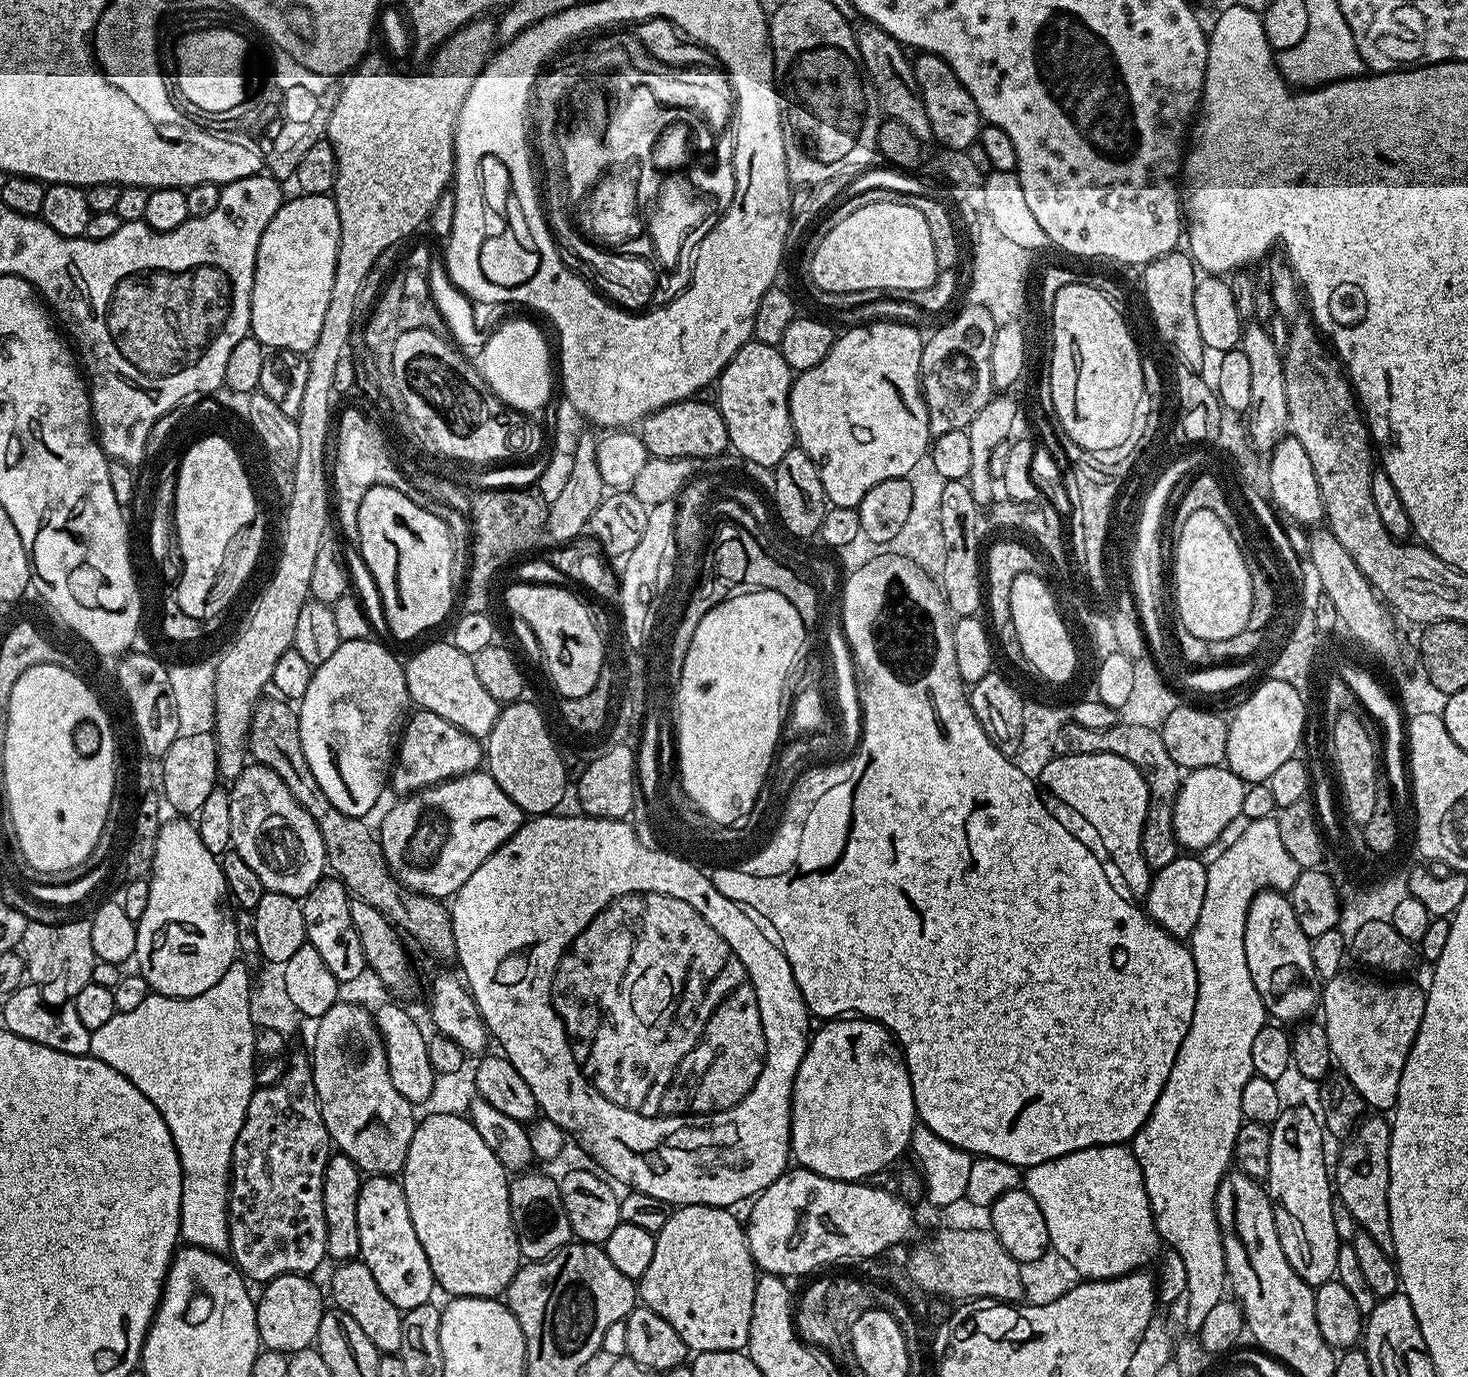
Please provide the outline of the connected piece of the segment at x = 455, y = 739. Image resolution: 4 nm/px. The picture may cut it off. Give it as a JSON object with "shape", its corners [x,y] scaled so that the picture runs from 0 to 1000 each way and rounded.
{"shape":[[[283,516],[277,521],[274,529],[274,534],[271,541],[271,545],[268,553],[268,557],[266,561],[266,572],[270,577],[280,577],[285,575],[287,572],[292,572],[294,569],[300,569],[302,566],[307,566],[309,564],[315,564],[317,561],[324,561],[328,555],[328,540],[326,537],[317,533],[309,524],[304,521],[298,521],[298,519]]]}

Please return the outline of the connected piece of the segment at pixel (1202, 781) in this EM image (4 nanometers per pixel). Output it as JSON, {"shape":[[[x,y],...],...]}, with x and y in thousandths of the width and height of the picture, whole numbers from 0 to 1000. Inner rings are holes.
{"shape":[[[836,556],[811,558],[804,567],[801,577],[800,600],[801,610],[811,619],[819,619],[826,614],[832,604],[845,593],[849,570]]]}

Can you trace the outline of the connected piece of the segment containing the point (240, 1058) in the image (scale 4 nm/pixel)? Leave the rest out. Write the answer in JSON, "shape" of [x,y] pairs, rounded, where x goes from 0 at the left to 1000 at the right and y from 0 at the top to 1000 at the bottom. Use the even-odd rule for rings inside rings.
{"shape":[[[161,699],[157,702],[157,704],[154,704],[154,707],[151,707],[151,710],[149,710],[149,713],[146,713],[146,716],[143,716],[143,719],[140,719],[140,722],[135,722],[132,725],[127,725],[126,726],[122,726],[118,723],[101,722],[99,728],[97,728],[97,731],[93,731],[92,733],[79,734],[78,739],[75,739],[75,742],[72,742],[72,745],[67,745],[67,748],[64,748],[61,754],[61,766],[65,770],[72,771],[72,774],[80,777],[80,780],[83,780],[89,786],[91,786],[91,789],[94,789],[94,792],[97,792],[97,794],[99,794],[99,797],[102,797],[102,800],[105,800],[105,803],[110,809],[110,812],[119,826],[119,832],[125,853],[124,876],[123,877],[123,901],[131,906],[140,906],[151,911],[156,908],[155,863],[158,853],[158,836],[159,835],[159,829],[162,826],[162,821],[165,821],[166,817],[168,806],[170,803],[170,797],[173,792],[173,779],[176,772],[174,769],[174,750],[176,747],[172,744],[170,739],[170,725],[172,715],[173,709],[170,703],[166,699]]]}

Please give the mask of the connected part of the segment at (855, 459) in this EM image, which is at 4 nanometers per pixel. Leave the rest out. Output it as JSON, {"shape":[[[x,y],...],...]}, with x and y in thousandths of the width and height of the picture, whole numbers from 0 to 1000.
{"shape":[[[607,232],[589,234],[585,237],[580,237],[583,238],[579,239],[578,241],[574,242],[573,240],[570,243],[569,247],[567,250],[565,257],[563,257],[563,260],[559,264],[544,271],[540,275],[540,285],[537,290],[542,322],[547,325],[551,333],[556,336],[556,341],[560,347],[561,359],[564,361],[565,367],[567,369],[583,369],[593,355],[598,353],[598,350],[618,346],[630,333],[631,329],[634,325],[632,298],[629,294],[629,288],[627,285],[627,261],[628,260],[630,245],[629,243],[627,244],[626,237]]]}

